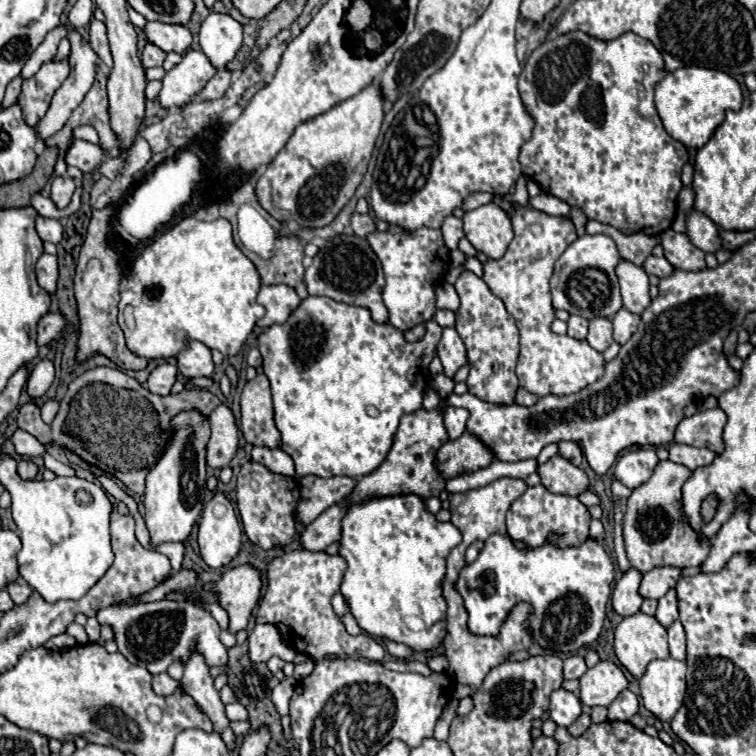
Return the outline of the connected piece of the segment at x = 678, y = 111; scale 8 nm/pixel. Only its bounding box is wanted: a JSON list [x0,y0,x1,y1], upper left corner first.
[656,67,742,149]

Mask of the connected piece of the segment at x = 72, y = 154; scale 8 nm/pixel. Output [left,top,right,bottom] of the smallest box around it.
[66,139,120,171]

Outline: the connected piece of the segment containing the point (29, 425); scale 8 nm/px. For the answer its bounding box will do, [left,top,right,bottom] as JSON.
[16,367,218,495]

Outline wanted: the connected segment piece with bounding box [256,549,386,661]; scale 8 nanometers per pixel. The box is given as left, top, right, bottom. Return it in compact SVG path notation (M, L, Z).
M300 549L276 557L268 567L268 589L260 599L256 621L276 625L292 649L304 651L314 659L358 655L370 661L382 661L386 649L368 635L348 635L344 623L332 609L330 599L340 591L344 571L346 561L340 555L328 555L324 551Z

